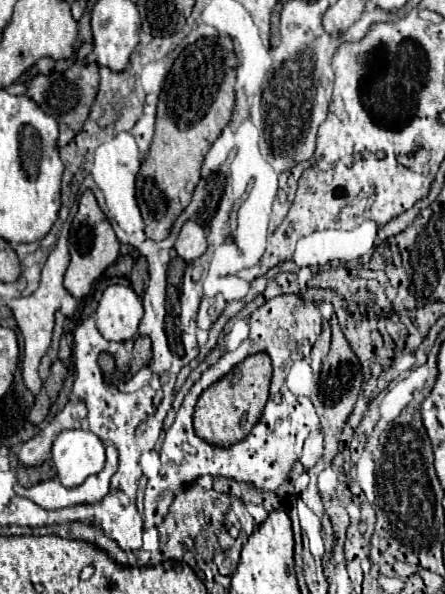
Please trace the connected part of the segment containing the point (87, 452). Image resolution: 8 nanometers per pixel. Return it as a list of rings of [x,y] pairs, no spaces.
[[[87,429],[63,431],[55,439],[51,453],[57,477],[67,489],[81,485],[89,475],[105,467],[103,441]]]

